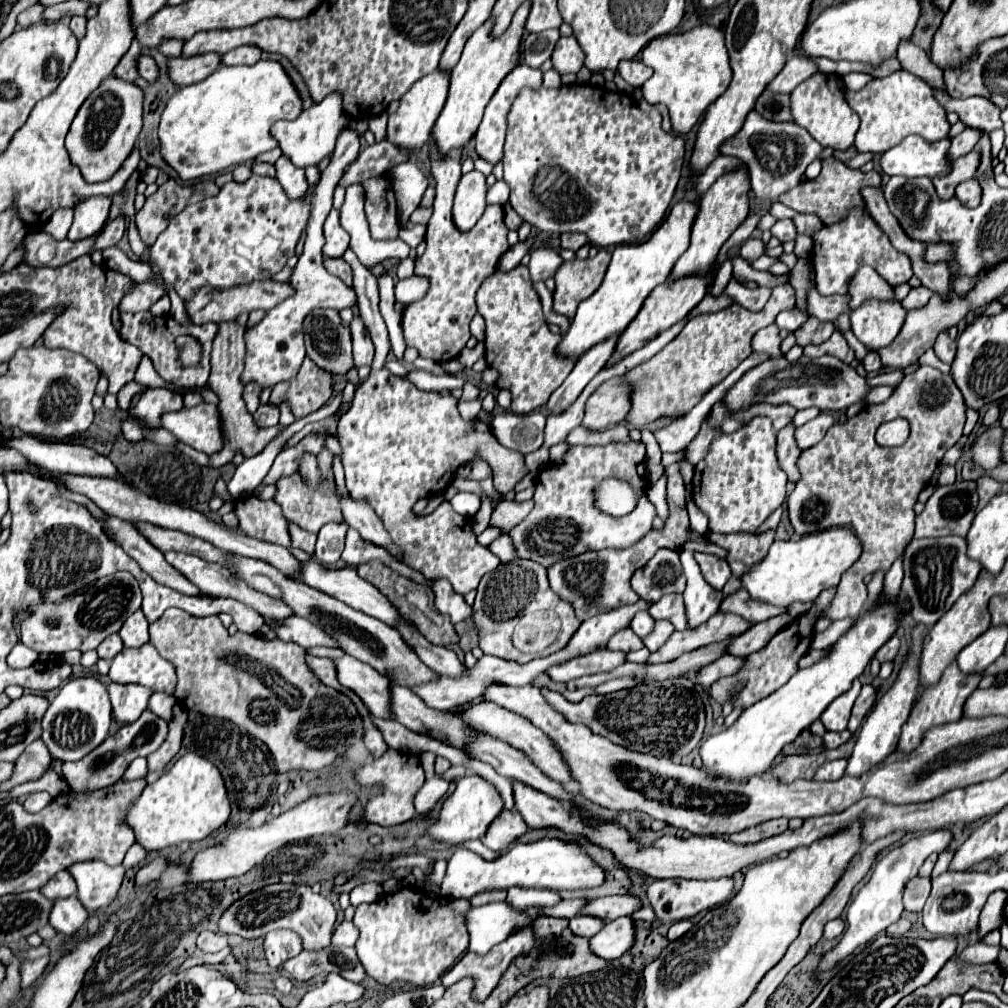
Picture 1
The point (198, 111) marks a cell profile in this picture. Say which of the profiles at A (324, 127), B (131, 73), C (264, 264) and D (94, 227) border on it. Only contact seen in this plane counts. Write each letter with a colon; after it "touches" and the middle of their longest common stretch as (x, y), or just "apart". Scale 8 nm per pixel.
A: touches (278, 121)
B: apart
C: touches (241, 182)
D: apart

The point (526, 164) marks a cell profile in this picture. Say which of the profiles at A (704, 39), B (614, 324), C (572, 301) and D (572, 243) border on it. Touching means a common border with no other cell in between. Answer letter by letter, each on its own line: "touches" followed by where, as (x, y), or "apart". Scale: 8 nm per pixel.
A: touches (677, 134)
B: touches (645, 238)
C: touches (605, 247)
D: touches (579, 233)

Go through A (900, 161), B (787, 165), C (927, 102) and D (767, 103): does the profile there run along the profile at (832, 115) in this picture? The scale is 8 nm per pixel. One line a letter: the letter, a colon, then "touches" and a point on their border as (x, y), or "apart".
A: apart
B: touches (809, 133)
C: touches (854, 112)
D: touches (790, 108)

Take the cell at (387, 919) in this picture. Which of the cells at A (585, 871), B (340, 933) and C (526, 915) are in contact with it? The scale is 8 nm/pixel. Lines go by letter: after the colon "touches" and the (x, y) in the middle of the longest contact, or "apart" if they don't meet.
A: touches (455, 898)
B: touches (358, 932)
C: touches (466, 928)

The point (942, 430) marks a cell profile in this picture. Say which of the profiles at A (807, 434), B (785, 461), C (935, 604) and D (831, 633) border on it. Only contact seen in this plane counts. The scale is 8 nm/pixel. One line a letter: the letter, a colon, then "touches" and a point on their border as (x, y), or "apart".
A: touches (820, 439)
B: touches (798, 467)
C: touches (907, 544)
D: touches (844, 618)

